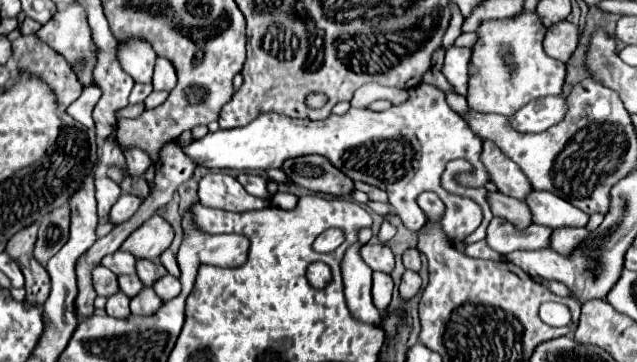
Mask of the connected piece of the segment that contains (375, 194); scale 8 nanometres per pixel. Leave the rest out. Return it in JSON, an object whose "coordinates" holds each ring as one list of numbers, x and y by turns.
{"coordinates":[[355,182,355,188,365,192,369,196,369,200,377,200,377,202,387,202,387,194,375,186,369,186,369,184,363,184,363,182]]}

